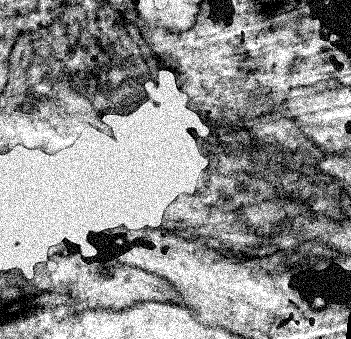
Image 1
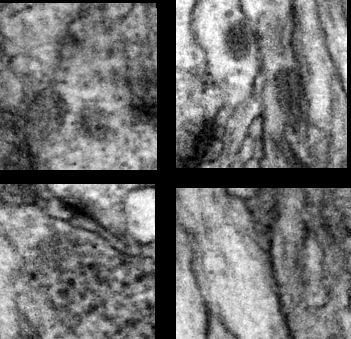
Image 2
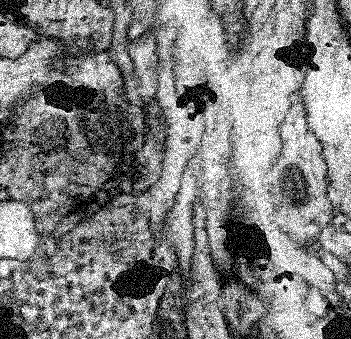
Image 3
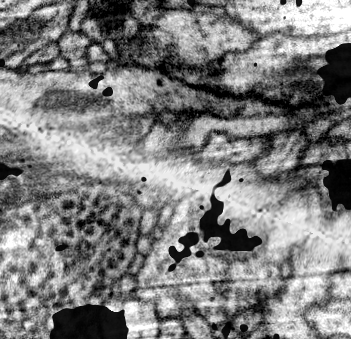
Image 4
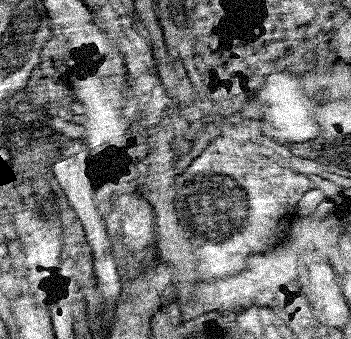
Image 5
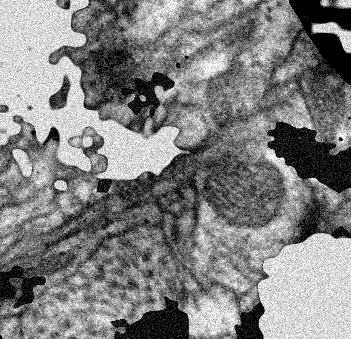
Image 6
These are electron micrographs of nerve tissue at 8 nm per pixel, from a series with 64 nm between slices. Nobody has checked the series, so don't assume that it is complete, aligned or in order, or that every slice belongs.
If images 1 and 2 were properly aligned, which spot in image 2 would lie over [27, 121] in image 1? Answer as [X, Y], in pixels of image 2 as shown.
[13, 313]

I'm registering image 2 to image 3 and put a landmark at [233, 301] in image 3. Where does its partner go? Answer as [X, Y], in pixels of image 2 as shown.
[319, 144]

